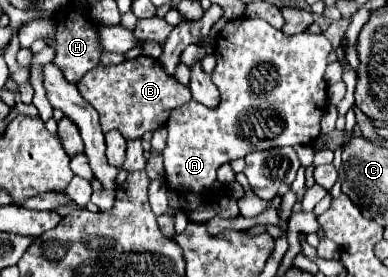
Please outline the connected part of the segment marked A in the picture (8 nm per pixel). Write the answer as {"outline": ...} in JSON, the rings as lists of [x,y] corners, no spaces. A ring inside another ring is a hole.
{"outline":[[[240,17],[240,19],[234,19],[234,21],[228,21],[226,27],[218,33],[218,39],[216,39],[216,69],[212,71],[212,81],[216,83],[218,91],[220,91],[220,105],[218,109],[206,109],[204,105],[198,105],[196,101],[190,101],[178,109],[174,109],[174,113],[170,113],[170,119],[166,123],[168,127],[168,139],[166,139],[166,147],[162,151],[164,155],[164,175],[166,175],[166,187],[170,191],[176,191],[176,193],[196,193],[200,197],[208,197],[208,195],[214,195],[214,183],[216,183],[216,169],[220,165],[224,165],[226,161],[234,161],[234,159],[240,159],[240,157],[246,157],[246,153],[252,153],[254,149],[270,149],[270,147],[278,147],[278,145],[310,145],[318,139],[320,135],[320,119],[328,107],[328,95],[326,95],[326,81],[324,81],[324,71],[326,71],[326,57],[328,53],[332,51],[332,45],[330,41],[324,37],[324,35],[312,35],[308,31],[304,33],[298,33],[298,35],[284,35],[282,31],[274,29],[268,21],[264,19],[252,19],[252,17]]]}

